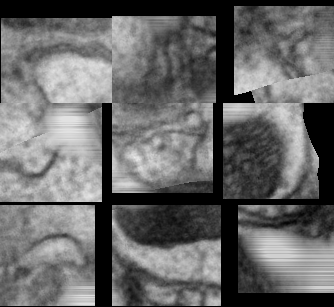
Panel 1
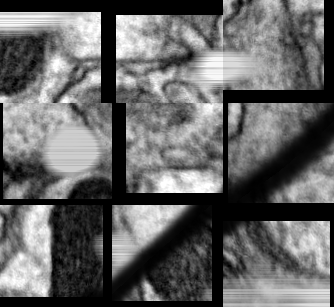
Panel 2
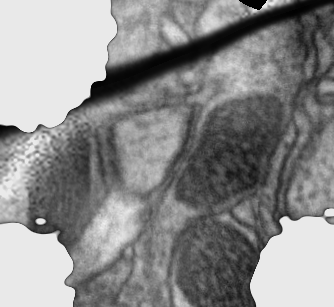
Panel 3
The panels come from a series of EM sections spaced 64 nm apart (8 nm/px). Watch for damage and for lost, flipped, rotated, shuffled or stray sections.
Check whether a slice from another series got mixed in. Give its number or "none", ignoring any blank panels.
none

